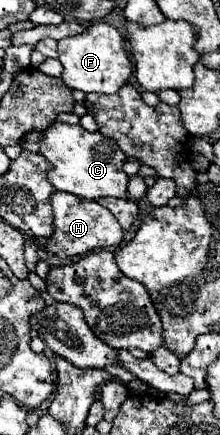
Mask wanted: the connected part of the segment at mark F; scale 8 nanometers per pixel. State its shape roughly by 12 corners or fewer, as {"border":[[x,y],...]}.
{"border":[[107,22],[59,40],[65,86],[115,94],[133,70]]}

